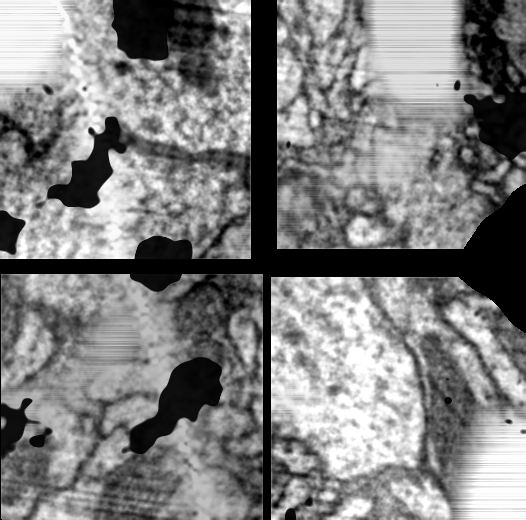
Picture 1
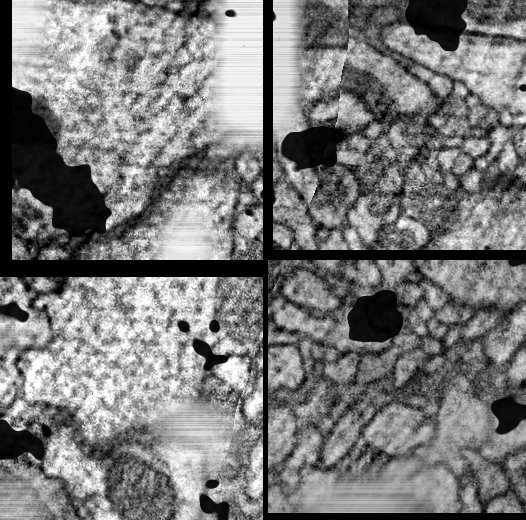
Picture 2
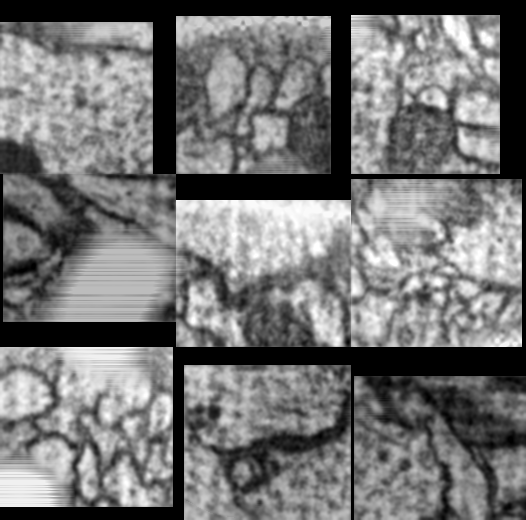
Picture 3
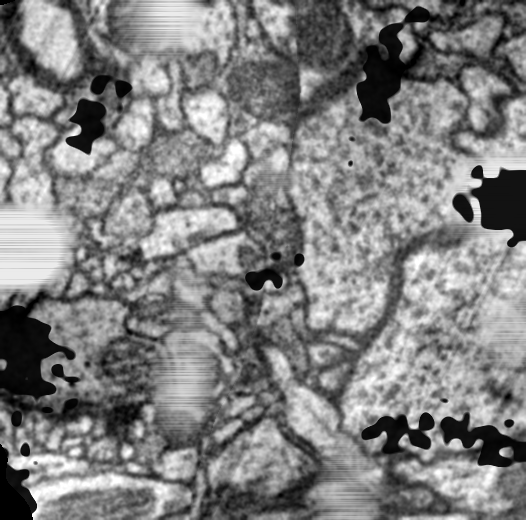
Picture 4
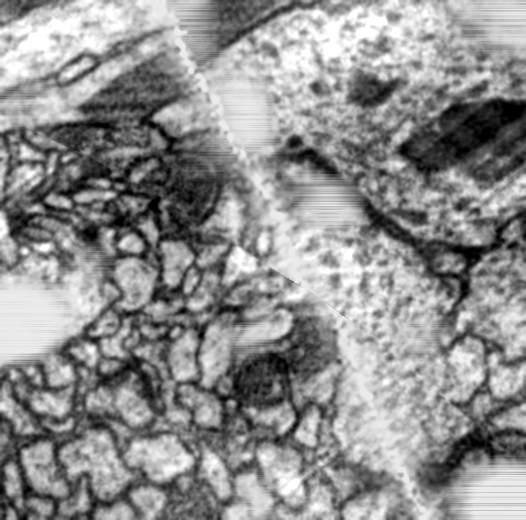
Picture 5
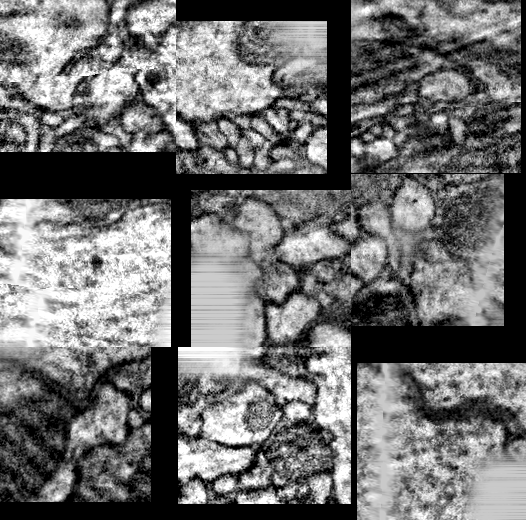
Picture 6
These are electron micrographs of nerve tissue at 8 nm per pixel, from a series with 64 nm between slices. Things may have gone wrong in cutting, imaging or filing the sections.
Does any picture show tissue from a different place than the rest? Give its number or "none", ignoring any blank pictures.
none

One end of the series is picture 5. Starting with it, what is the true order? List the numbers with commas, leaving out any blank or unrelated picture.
5, 1, 2, 3, 4, 6

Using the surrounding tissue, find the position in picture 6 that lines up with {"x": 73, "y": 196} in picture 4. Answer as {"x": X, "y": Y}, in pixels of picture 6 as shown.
{"x": 298, "y": 215}

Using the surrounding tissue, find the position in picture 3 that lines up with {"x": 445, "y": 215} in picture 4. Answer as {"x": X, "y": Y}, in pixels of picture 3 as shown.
{"x": 280, "y": 455}

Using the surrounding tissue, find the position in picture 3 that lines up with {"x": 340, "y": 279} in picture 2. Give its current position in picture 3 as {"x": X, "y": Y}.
{"x": 365, "y": 273}

